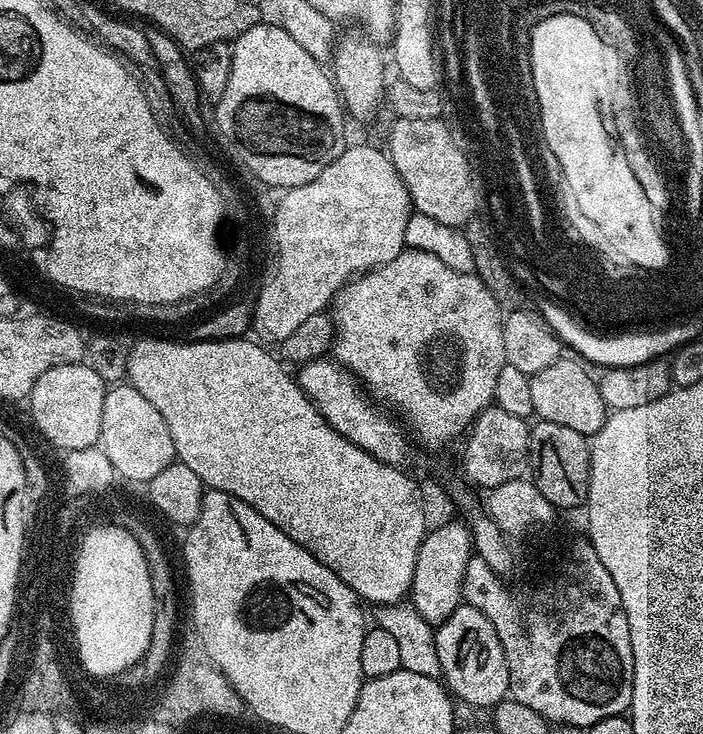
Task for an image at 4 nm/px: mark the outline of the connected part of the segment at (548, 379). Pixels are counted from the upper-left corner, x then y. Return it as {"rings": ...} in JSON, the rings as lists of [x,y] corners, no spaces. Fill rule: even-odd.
{"rings":[[[572,359],[574,360],[555,360],[550,366],[546,366],[546,370],[531,376],[529,384],[533,413],[539,419],[558,422],[558,426],[570,426],[570,430],[578,430],[578,434],[591,438],[598,430],[602,430],[610,409],[602,402],[597,377],[591,376],[579,359]]]}

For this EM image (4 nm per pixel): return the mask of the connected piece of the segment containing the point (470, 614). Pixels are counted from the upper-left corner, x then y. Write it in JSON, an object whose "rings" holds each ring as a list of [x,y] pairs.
{"rings":[[[466,602],[456,607],[441,624],[435,625],[436,649],[440,663],[440,676],[447,691],[472,708],[490,710],[499,700],[509,695],[506,656],[494,626],[482,610]]]}

